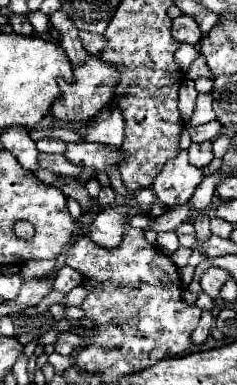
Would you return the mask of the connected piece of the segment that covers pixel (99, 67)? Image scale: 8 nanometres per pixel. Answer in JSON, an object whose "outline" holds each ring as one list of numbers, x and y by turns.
{"outline":[[88,54,88,58,76,66,72,66,72,82,60,78,60,96,52,104,52,114,60,120,90,120,94,114,98,114,108,102,114,98,114,90,120,82,120,70,114,64,108,64,100,60,98,56]]}

